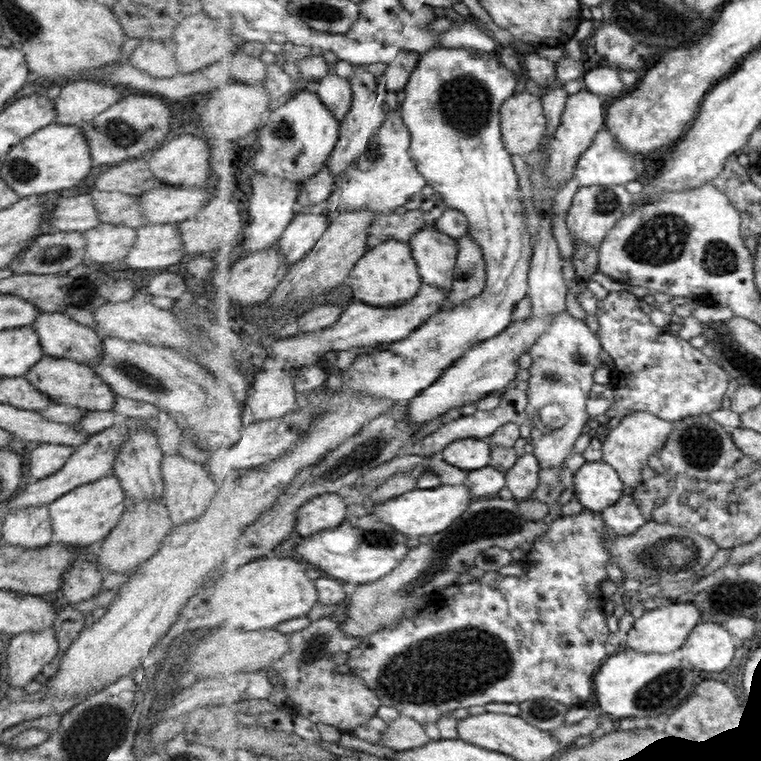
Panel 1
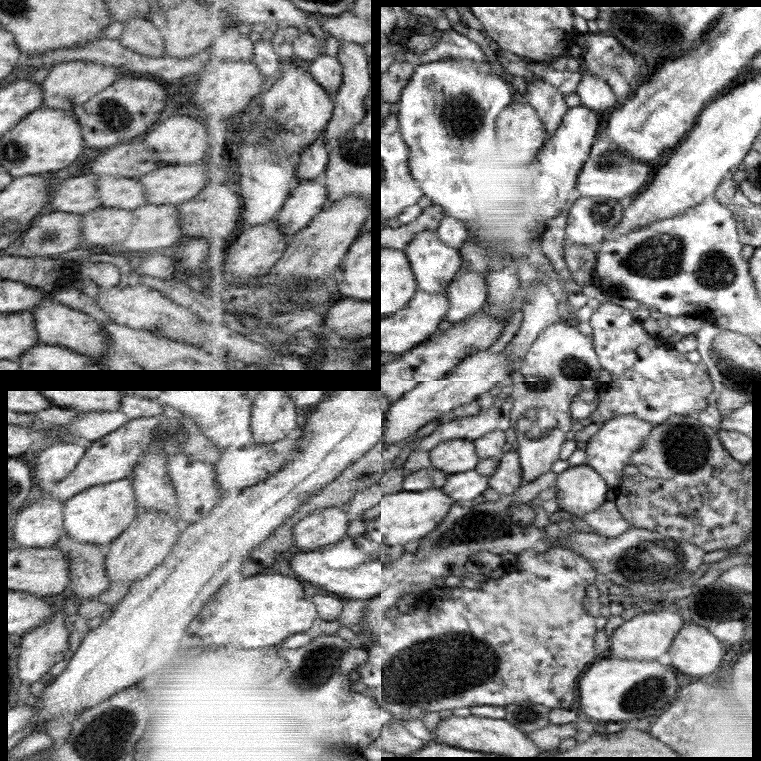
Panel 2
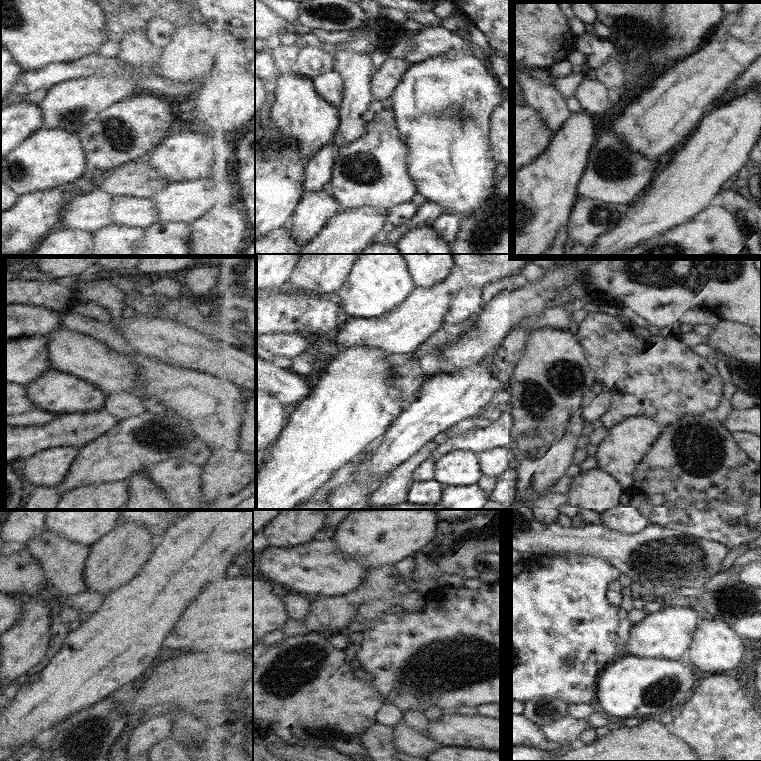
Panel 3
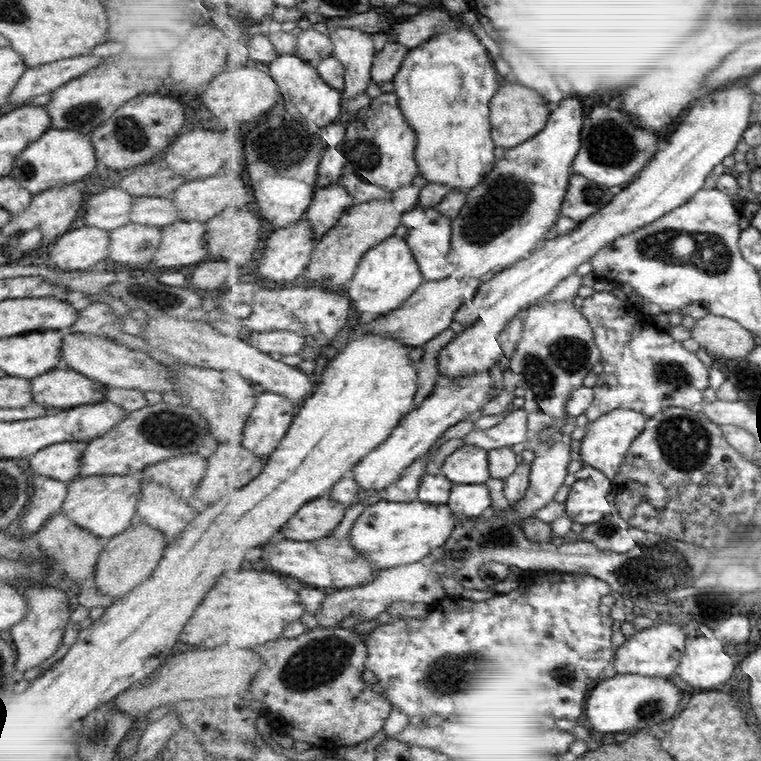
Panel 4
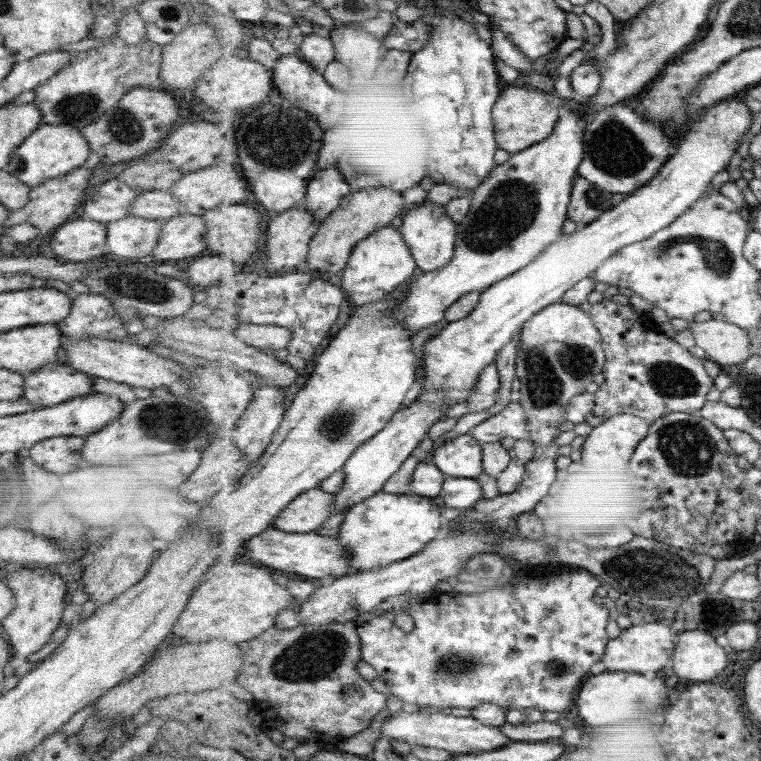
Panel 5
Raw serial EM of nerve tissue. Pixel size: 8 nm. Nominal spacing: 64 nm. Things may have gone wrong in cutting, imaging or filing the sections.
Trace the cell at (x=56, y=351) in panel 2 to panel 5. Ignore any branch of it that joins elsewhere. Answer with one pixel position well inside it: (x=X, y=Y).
(x=44, y=388)

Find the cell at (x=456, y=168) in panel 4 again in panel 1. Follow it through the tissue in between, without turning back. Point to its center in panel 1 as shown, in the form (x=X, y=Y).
(x=453, y=104)

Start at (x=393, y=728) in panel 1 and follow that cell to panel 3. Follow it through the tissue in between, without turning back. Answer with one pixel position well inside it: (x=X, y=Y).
(x=409, y=741)

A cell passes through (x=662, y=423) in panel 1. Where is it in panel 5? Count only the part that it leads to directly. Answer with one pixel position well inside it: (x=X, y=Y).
(x=608, y=450)

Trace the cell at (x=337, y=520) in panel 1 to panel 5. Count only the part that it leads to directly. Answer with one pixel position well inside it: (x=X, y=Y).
(x=308, y=513)

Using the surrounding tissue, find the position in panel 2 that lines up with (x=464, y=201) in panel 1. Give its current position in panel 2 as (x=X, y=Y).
(x=461, y=215)

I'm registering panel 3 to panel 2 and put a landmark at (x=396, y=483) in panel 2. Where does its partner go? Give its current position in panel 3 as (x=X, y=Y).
(x=401, y=496)

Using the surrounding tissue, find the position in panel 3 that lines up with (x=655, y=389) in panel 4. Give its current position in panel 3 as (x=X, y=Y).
(x=666, y=395)

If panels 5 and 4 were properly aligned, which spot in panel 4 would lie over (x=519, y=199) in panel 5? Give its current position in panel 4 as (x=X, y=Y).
(x=514, y=192)

